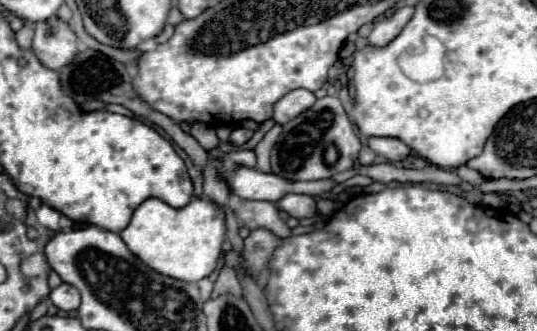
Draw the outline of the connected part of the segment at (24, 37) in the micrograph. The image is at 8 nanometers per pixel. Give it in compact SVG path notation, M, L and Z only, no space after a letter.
M25 22L23 28L17 32L17 42L21 48L31 48L31 42L33 42L33 22Z

